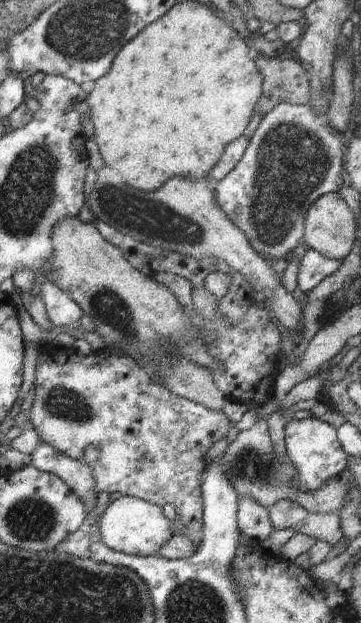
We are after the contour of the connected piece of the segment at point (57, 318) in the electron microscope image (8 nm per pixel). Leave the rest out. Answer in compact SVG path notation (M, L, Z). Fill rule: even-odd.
M40 280L40 297L44 301L47 317L53 325L58 325L65 329L67 325L77 326L83 311L71 297L69 293L61 291L60 287L51 282Z

